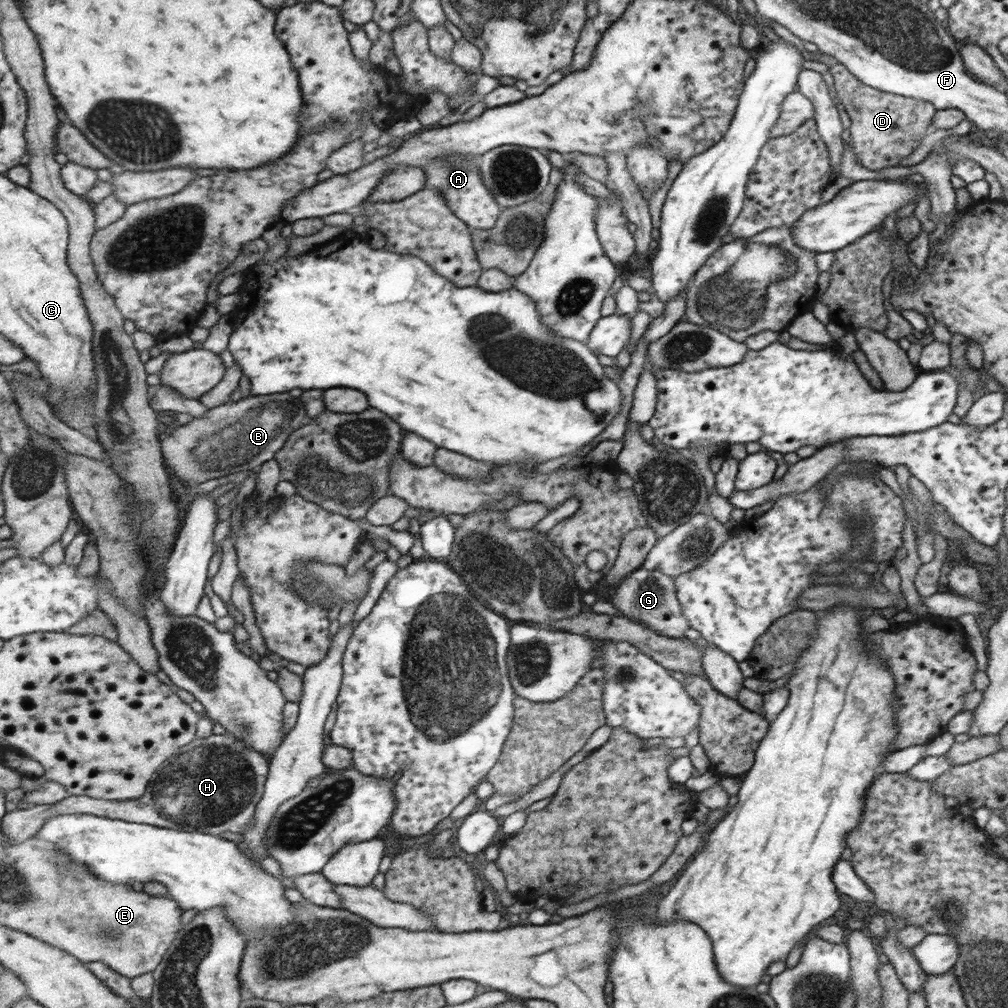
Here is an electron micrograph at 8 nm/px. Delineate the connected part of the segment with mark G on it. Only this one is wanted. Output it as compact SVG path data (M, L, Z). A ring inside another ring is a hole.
M643 569L631 571L617 584L611 596L611 605L622 616L637 622L646 623L649 630L667 638L684 638L684 632L689 629L687 619L681 615L679 603L675 598L673 577L659 571L645 571Z

